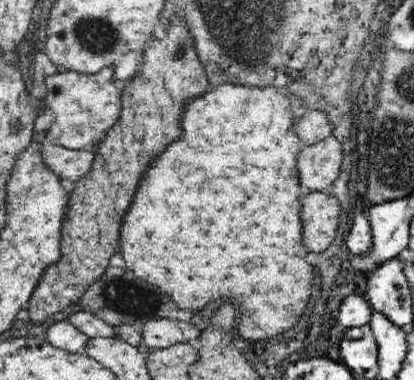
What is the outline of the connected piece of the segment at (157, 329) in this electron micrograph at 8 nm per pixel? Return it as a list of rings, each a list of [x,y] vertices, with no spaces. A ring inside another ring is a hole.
[[[164,318],[164,320],[150,320],[142,324],[141,335],[144,339],[143,343],[152,351],[178,342],[188,343],[192,336],[197,337],[198,329],[185,321]]]

